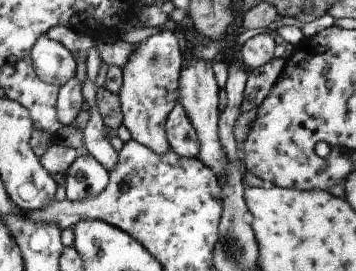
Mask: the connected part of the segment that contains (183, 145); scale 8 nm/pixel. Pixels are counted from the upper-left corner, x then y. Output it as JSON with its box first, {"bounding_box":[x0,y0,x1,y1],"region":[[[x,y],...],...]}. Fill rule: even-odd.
{"bounding_box":[167,103,202,158],"region":[[[179,103],[175,111],[172,112],[168,120],[167,131],[173,149],[181,157],[198,158],[202,153],[200,135],[192,123],[185,105]]]}

